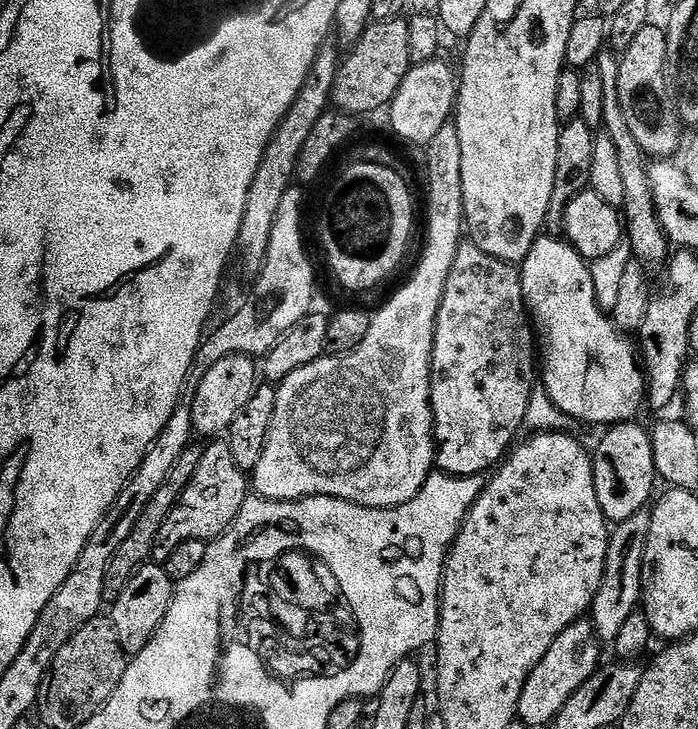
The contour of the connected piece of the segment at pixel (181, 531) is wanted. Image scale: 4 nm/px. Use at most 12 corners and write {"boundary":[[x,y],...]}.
{"boundary":[[227,439],[201,451],[152,547],[217,540],[249,503]]}

